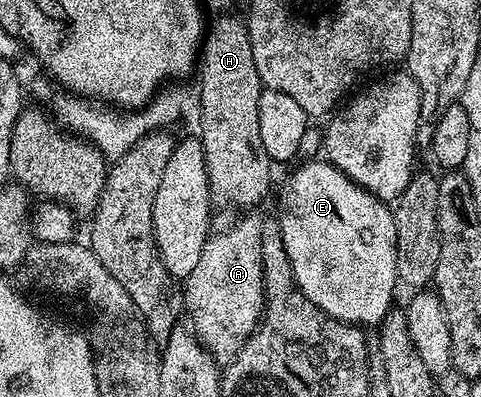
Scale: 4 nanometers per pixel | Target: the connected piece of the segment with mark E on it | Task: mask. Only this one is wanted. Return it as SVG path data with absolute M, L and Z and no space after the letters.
M327 160L321 162L307 162L304 166L299 166L287 178L287 187L283 190L283 195L279 198L279 206L283 211L277 214L281 224L281 236L285 240L285 252L289 252L289 264L293 268L295 282L311 303L321 312L333 316L342 322L349 322L353 326L368 328L367 326L378 327L383 319L393 310L391 297L395 294L397 287L397 224L394 223L395 215L392 207L386 201L375 198L365 188L358 186L349 176L345 175L337 167L332 166Z

